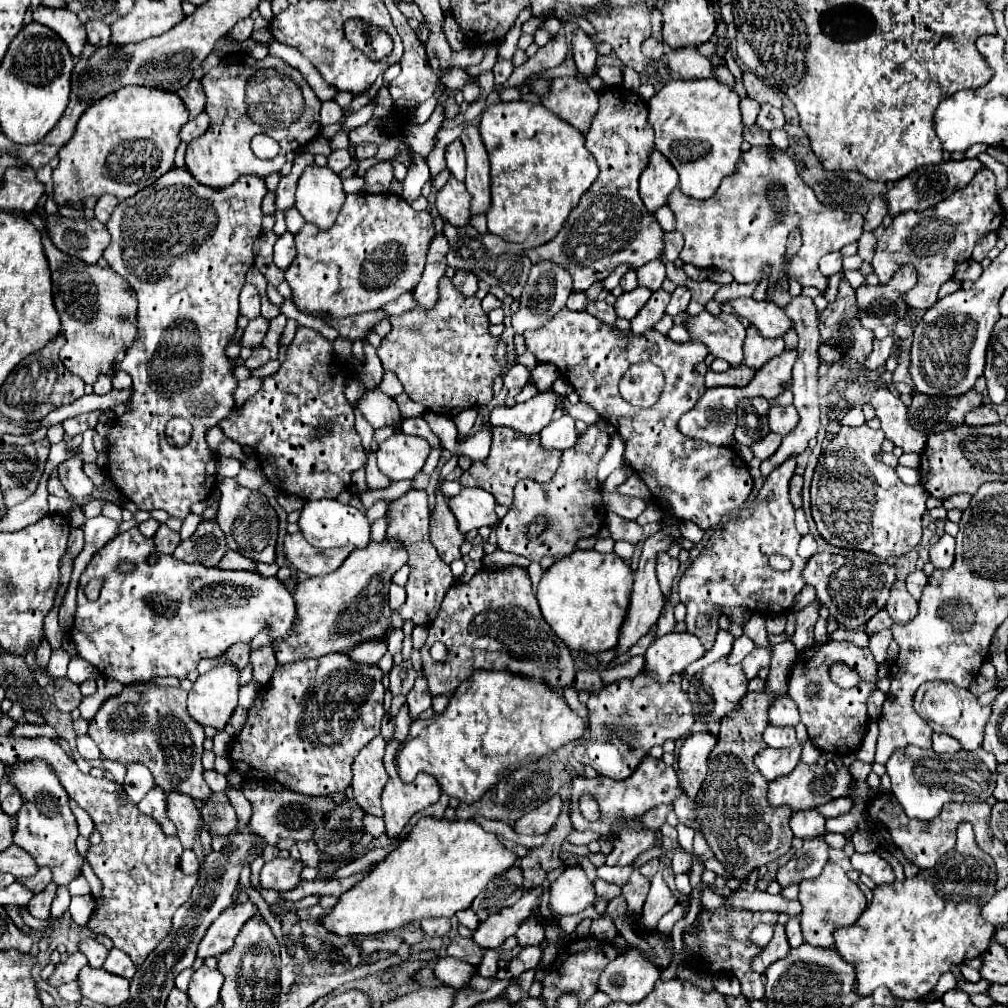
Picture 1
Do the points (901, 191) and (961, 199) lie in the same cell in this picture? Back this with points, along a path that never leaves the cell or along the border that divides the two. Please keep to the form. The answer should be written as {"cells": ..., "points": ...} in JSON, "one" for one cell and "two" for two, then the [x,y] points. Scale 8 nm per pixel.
{"cells":"two","points":[[906,212],[921,212],[925,211],[925,209],[933,208],[943,199],[952,195],[957,189],[965,188],[971,182]]}

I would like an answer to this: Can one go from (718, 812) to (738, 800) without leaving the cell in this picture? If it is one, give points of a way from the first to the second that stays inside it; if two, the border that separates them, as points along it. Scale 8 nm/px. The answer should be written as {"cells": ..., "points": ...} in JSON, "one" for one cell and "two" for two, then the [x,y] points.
{"cells":"one","points":[[728,806]]}

